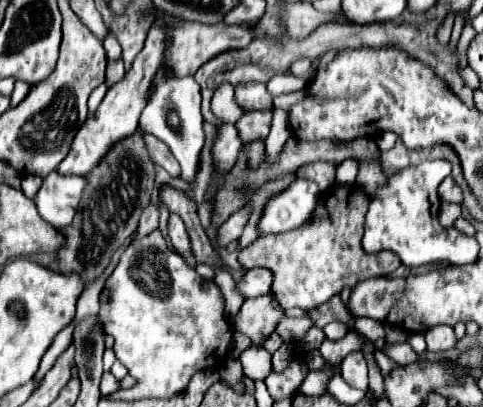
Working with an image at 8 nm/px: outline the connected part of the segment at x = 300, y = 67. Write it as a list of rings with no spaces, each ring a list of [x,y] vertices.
[[[298,60],[296,64],[292,64],[292,68],[290,68],[290,72],[294,74],[294,76],[300,76],[300,78],[304,78],[306,82],[310,82],[310,80],[314,80],[314,74],[312,74],[312,62],[310,60]]]

